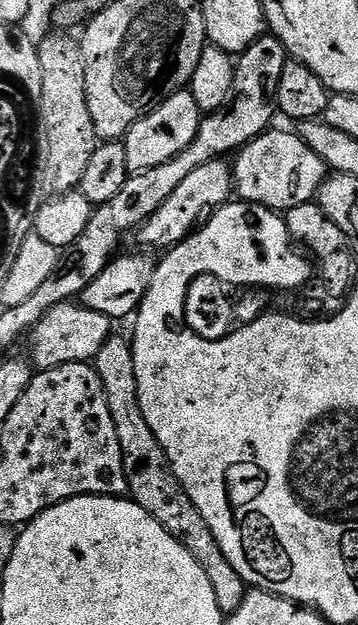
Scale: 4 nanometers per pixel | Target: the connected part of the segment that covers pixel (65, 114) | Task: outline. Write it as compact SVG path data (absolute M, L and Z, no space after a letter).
M71 33L55 34L59 35L47 35L43 40L40 38L37 43L39 60L41 61L41 101L37 104L39 108L39 134L37 139L42 146L43 143L47 146L47 155L45 151L45 158L41 163L46 186L50 190L52 187L52 192L55 195L63 195L67 191L76 190L82 184L85 169L89 169L89 161L93 159L93 153L100 140L93 129L93 116L89 113L82 42L76 36L74 39Z

